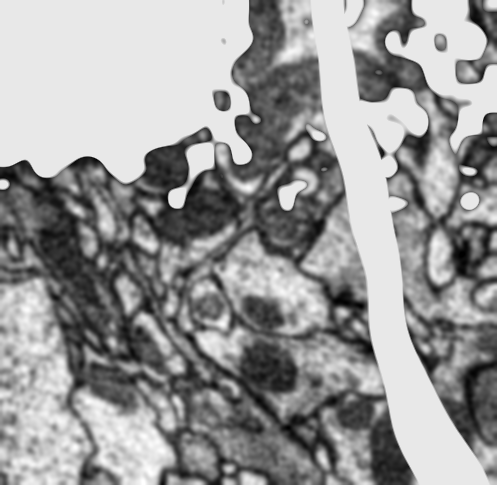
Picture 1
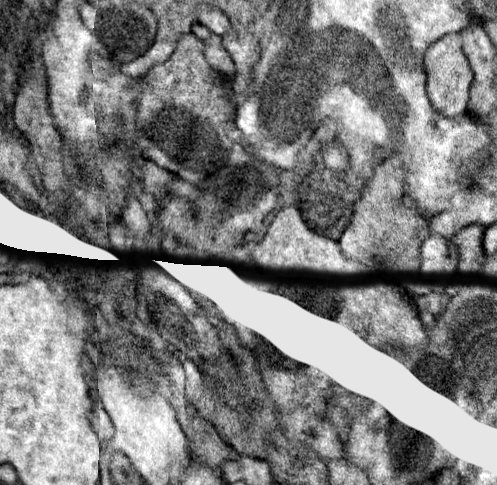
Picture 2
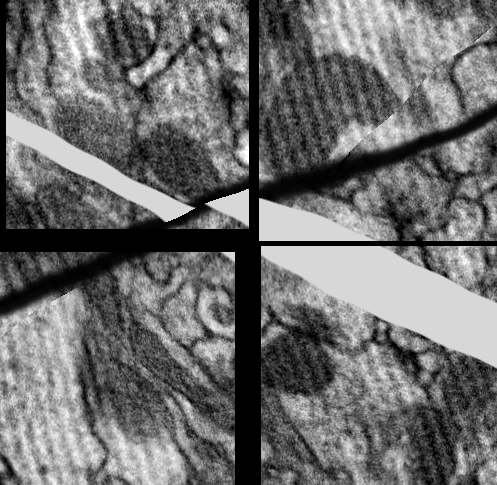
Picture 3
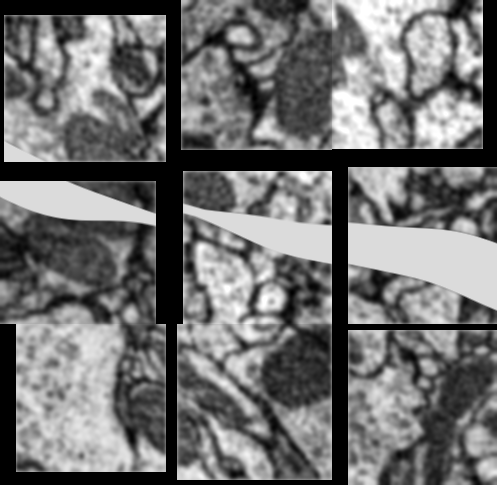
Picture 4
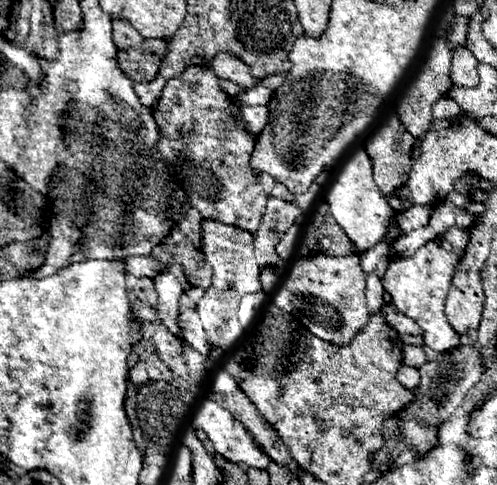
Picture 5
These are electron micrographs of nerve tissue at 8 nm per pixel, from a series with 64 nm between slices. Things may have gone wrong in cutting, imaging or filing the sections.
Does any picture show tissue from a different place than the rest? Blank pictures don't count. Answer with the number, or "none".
none

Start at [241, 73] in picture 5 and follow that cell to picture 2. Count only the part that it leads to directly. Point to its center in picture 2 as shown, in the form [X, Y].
[214, 19]

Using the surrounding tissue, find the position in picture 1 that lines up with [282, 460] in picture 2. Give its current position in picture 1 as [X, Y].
[282, 471]

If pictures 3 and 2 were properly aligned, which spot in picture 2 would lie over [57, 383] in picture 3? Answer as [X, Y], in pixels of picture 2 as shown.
[66, 400]

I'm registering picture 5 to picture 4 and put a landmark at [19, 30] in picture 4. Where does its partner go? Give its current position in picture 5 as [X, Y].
[12, 16]

